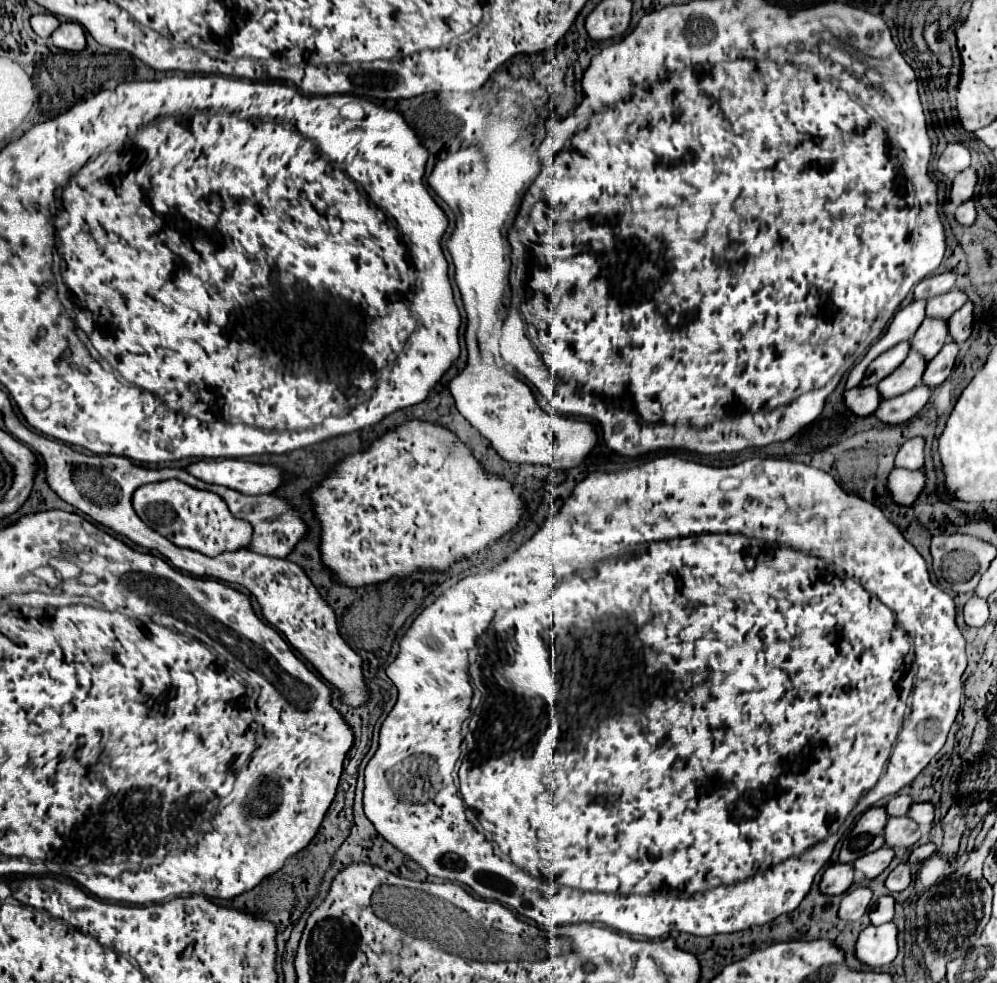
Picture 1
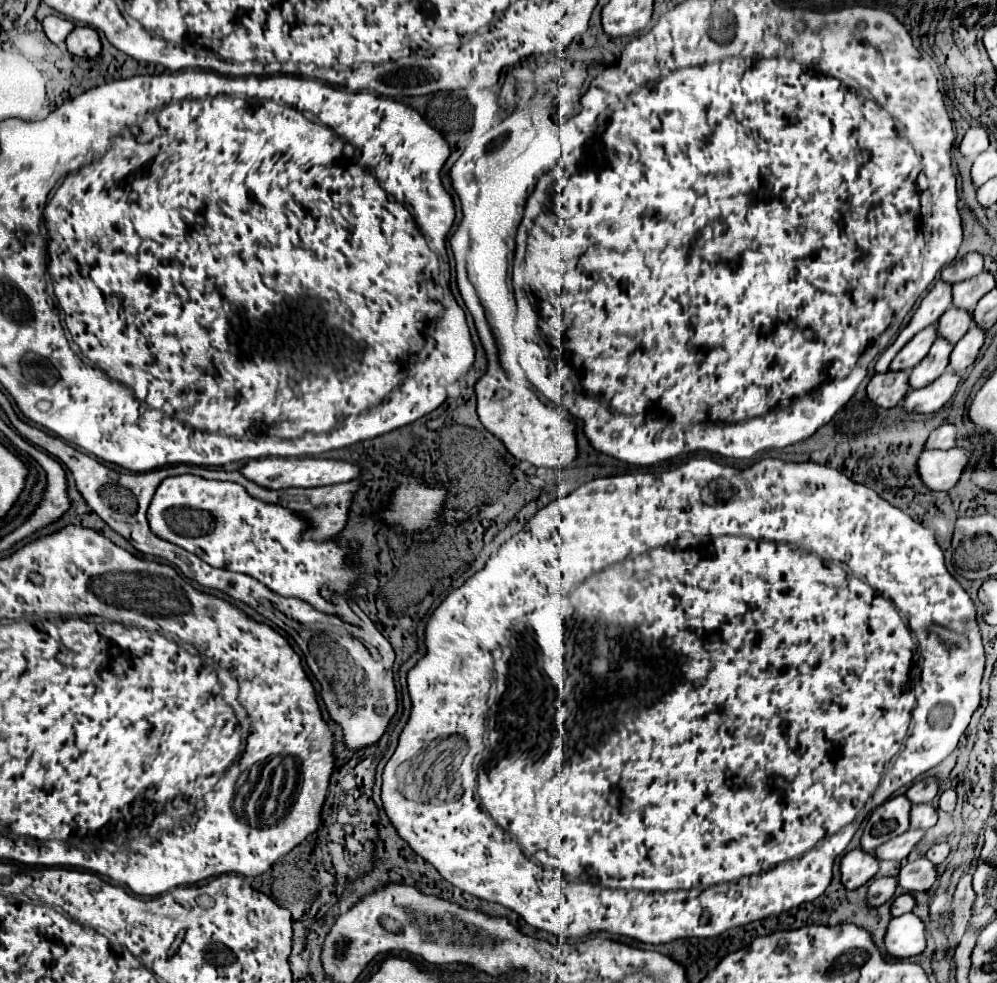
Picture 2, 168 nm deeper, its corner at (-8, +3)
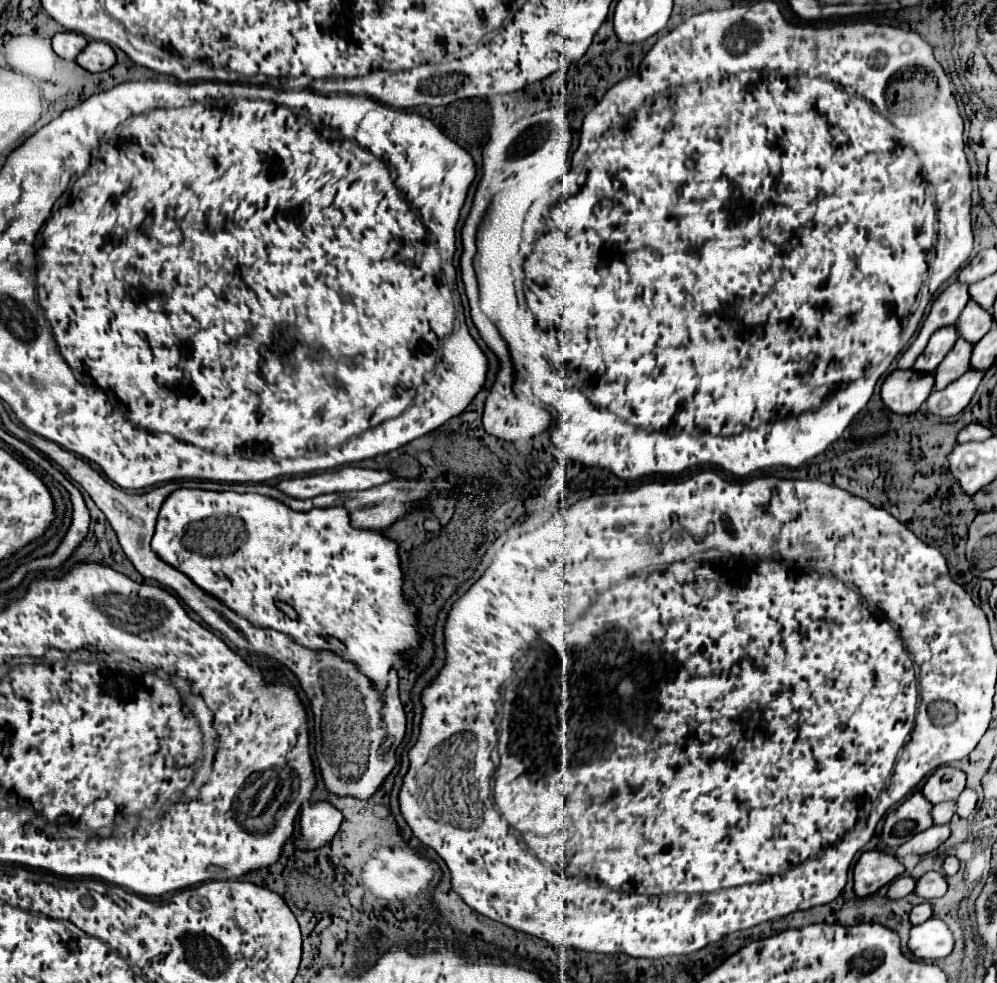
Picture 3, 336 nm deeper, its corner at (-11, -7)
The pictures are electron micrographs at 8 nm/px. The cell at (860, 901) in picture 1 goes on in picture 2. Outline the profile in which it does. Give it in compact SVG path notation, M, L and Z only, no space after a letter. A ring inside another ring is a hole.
M886 876L886 878L876 878L868 890L868 904L870 906L880 906L888 902L898 888L898 878L896 876Z

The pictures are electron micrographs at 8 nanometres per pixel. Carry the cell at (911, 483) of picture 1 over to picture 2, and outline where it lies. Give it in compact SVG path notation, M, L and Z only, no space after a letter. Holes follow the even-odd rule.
M958 446L950 450L924 450L918 460L918 472L930 490L950 490L958 484L970 454L970 450Z

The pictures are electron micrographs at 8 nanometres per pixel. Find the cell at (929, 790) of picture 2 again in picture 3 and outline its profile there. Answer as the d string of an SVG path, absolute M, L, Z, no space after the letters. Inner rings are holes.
M953 766L937 768L923 786L923 796L935 806L941 802L957 800L965 788L965 774Z

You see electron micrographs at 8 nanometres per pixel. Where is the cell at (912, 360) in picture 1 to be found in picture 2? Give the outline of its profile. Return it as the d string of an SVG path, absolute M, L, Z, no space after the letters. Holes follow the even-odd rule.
M938 338L930 350L930 354L912 368L910 372L910 386L912 388L924 388L930 382L934 382L948 366L950 360L950 352L952 352L952 344L946 338Z

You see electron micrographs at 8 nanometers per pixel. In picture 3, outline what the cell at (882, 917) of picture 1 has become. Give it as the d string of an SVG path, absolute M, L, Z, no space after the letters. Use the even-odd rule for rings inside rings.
M923 902L909 912L909 922L911 924L919 924L919 922L925 922L929 918L931 918L931 904L929 902Z

